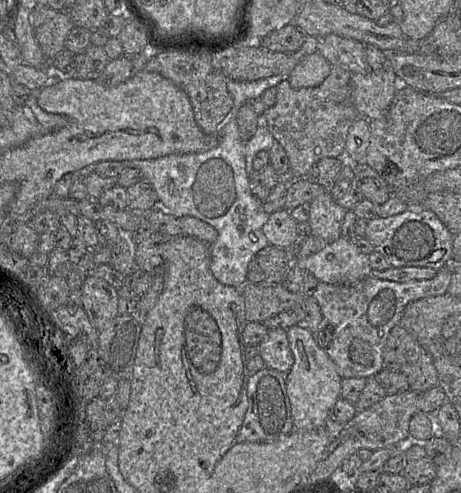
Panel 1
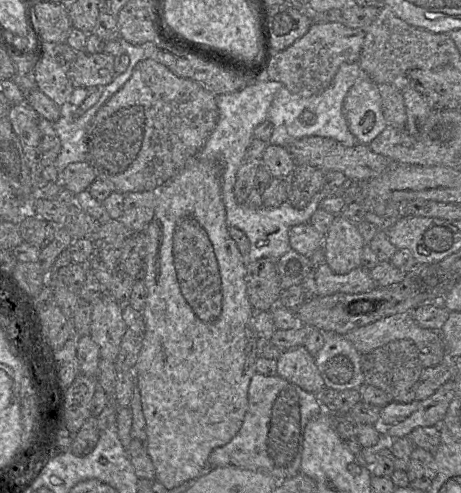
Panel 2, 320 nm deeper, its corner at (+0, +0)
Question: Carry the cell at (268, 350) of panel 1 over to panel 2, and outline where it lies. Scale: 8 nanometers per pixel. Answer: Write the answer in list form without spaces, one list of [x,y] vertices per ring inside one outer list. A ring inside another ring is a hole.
[[[303,345],[281,353],[277,359],[277,375],[318,397],[325,387],[315,356]]]

